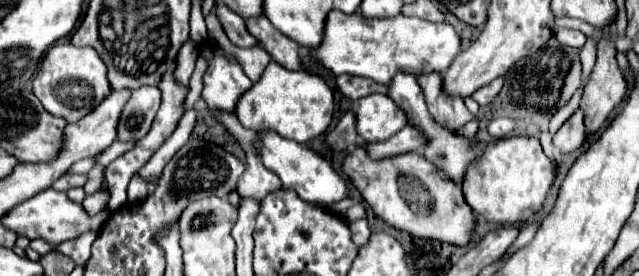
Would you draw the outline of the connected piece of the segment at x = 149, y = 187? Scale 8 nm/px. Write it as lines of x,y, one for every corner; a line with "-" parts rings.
137,175
129,183
129,201
139,201
145,199
151,191
155,189
155,183
143,183
137,179

